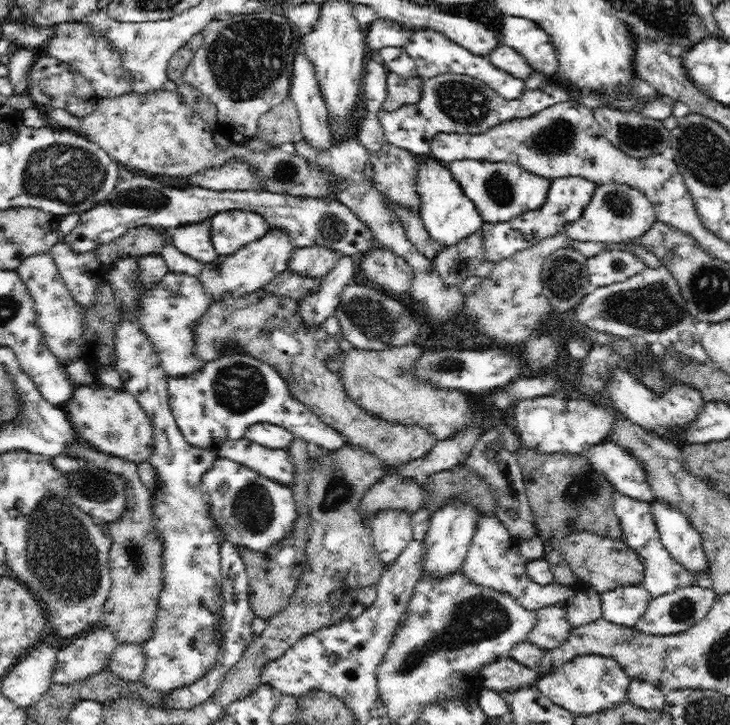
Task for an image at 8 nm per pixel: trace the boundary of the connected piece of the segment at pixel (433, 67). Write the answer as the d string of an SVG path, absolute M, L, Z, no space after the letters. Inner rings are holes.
M408 29L408 40L404 44L405 51L414 59L417 71L422 79L429 79L441 74L460 74L478 79L506 100L518 98L524 91L524 80L512 76L505 70L496 68L486 57L472 54L463 46L452 42L443 34L430 29Z

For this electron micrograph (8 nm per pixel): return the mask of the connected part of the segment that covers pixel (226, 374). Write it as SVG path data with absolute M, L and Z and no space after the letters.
M241 353L227 354L217 360L206 362L198 372L188 375L168 375L167 391L169 405L182 436L188 444L196 448L218 449L226 441L236 440L245 435L246 428L252 424L268 422L289 430L295 437L305 440L310 447L323 446L334 450L345 447L347 442L342 440L337 429L321 421L305 404L296 400L289 391L286 381L277 373L276 366L270 366L256 357Z

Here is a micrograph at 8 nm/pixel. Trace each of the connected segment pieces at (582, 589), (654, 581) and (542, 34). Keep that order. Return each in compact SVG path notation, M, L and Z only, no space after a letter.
M575 584L574 598L566 601L566 619L573 627L584 626L602 619L601 593L586 584Z
M617 494L613 502L613 508L619 518L623 540L630 548L638 552L638 556L641 557L642 564L644 564L645 578L640 583L640 586L648 590L653 598L677 591L680 587L699 586L700 588L712 588L712 577L709 572L692 575L688 569L676 562L676 559L662 544L656 521L653 519L652 510L650 510L648 502Z
M504 16L500 28L500 44L513 48L535 70L546 76L557 76L557 50L550 35L534 21L518 16Z

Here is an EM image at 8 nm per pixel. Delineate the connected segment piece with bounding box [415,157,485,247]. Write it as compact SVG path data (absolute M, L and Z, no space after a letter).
M432 157L432 168L420 168L415 173L415 182L422 223L426 226L430 237L438 244L453 246L460 240L476 234L485 224L474 203L462 192L452 173L440 164L440 160Z

